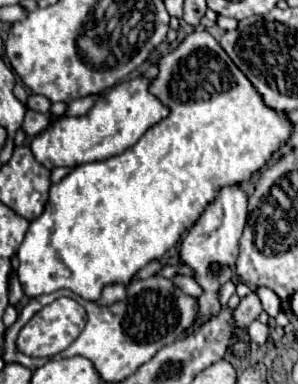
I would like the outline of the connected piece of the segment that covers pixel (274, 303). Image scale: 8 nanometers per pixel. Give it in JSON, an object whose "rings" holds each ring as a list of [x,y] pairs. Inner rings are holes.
{"rings":[[[258,287],[258,289],[256,289],[256,295],[260,297],[262,309],[264,309],[270,317],[276,317],[276,313],[280,313],[280,311],[282,311],[282,301],[278,299],[278,295],[276,295],[272,289]]]}

